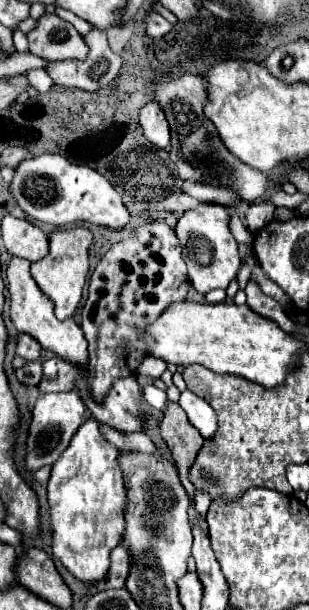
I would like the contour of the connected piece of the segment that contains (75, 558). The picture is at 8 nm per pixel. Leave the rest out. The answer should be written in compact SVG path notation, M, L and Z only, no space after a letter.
M86 419L70 445L64 449L56 465L52 465L50 481L48 481L48 503L50 503L50 523L52 523L52 553L60 559L60 563L84 585L94 587L104 581L110 569L110 551L124 539L124 505L126 505L126 487L122 479L122 469L118 465L120 451L108 443L100 431L100 423L96 419Z

